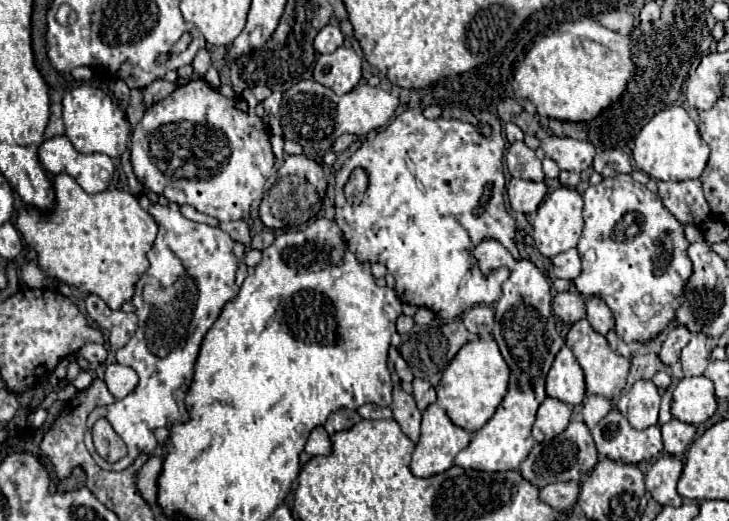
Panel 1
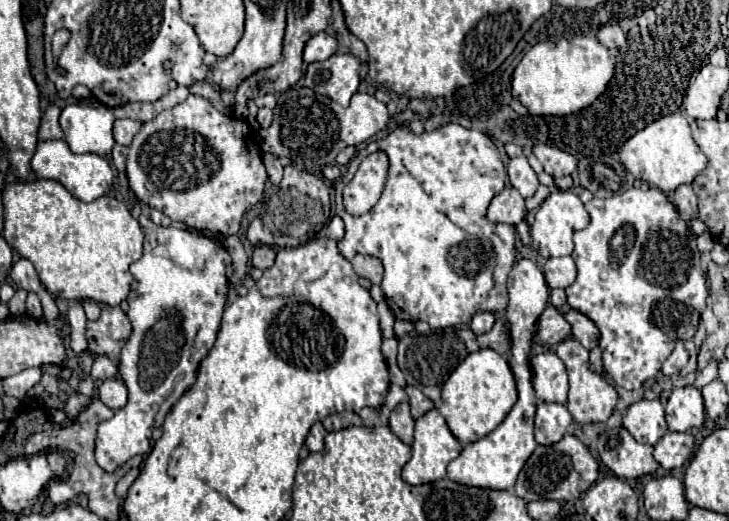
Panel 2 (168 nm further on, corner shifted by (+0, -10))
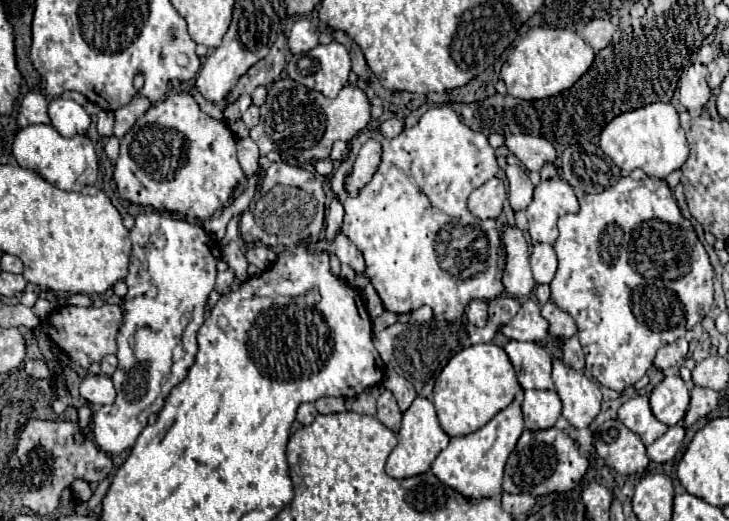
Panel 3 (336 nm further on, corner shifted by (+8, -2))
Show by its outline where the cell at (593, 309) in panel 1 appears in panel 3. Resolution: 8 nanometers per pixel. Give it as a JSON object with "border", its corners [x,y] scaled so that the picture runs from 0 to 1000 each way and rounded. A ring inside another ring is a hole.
{"border":[[[749,580],[741,591],[741,603],[752,614],[752,637],[754,637],[754,645],[760,645],[760,649],[782,649],[782,645],[790,641],[787,614],[776,599],[765,595],[757,580]]]}

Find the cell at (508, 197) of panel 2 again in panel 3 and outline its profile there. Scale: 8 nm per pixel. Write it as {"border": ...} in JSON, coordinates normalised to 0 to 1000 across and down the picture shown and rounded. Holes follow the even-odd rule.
{"border":[[[675,342],[642,376],[642,403],[658,422],[683,418],[691,388],[694,388],[691,349],[686,342]]]}

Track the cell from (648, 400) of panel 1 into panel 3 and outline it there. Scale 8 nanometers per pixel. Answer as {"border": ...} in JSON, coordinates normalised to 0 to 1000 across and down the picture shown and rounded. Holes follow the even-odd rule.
{"border":[[[875,756],[875,760],[864,764],[861,772],[856,772],[848,787],[848,806],[859,821],[864,821],[870,833],[878,833],[878,841],[886,856],[892,856],[900,841],[905,841],[911,833],[911,825],[916,825],[914,814],[908,814],[897,802],[886,756]]]}

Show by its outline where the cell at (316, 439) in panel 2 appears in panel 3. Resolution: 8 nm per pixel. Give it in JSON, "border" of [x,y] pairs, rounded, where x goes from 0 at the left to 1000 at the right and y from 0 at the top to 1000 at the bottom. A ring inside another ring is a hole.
{"border":[[[417,772],[409,779],[409,810],[412,814],[425,814],[433,798],[436,798],[436,791],[433,791],[428,772]]]}

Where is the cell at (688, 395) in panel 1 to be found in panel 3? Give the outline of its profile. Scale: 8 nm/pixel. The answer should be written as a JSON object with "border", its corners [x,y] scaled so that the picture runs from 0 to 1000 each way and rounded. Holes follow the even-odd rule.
{"border":[[[914,722],[892,756],[894,795],[914,818],[927,818],[947,775],[947,752],[933,722]]]}

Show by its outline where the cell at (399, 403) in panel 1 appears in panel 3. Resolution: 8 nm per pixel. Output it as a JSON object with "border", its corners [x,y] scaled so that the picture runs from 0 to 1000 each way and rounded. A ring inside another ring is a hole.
{"border":[[[527,749],[519,764],[519,791],[516,791],[516,802],[529,818],[535,821],[538,829],[546,829],[549,825],[549,810],[551,810],[551,791],[540,768],[540,756],[535,749]]]}

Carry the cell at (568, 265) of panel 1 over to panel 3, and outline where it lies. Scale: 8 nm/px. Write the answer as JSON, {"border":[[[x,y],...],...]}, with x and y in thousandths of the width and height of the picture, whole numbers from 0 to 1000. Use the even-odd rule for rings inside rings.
{"border":[[[733,468],[727,507],[730,507],[733,537],[738,545],[754,545],[754,537],[765,518],[765,499],[757,468]]]}

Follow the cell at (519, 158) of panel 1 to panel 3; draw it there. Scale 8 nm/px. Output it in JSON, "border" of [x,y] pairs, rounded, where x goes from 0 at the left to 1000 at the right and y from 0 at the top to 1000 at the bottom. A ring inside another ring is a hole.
{"border":[[[697,319],[694,342],[697,342],[697,388],[702,403],[705,407],[719,403],[730,388],[730,369],[733,369],[724,330],[713,319]]]}

